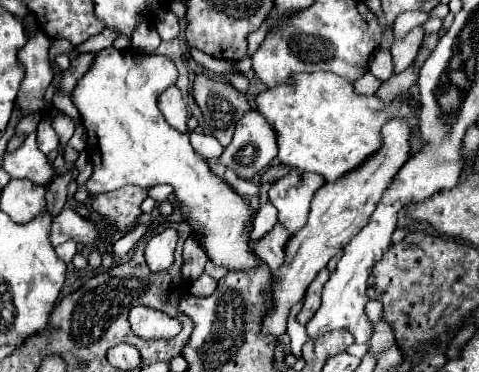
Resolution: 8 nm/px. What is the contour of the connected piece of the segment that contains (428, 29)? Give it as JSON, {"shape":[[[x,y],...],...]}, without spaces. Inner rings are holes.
{"shape":[[[429,17],[425,23],[421,23],[425,35],[437,35],[439,37],[439,31],[443,29],[443,19],[439,17]]]}

